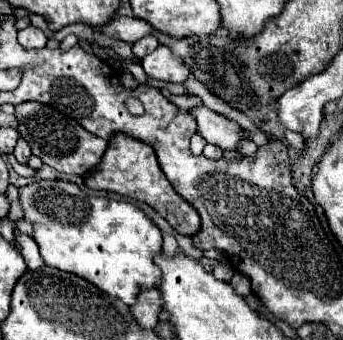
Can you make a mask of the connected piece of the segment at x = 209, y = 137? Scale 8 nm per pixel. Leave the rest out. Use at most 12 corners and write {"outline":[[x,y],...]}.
{"outline":[[205,106],[189,110],[197,132],[221,150],[251,140],[237,122]]}

